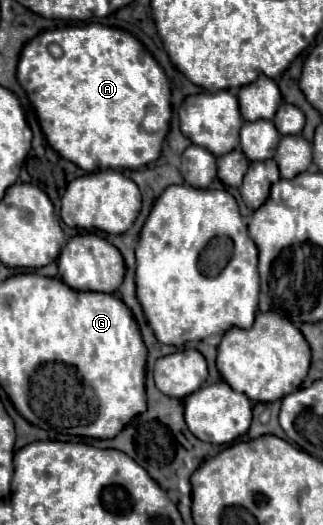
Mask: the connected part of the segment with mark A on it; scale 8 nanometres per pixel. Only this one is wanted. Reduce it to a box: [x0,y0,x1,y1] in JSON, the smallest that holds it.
[18,23,170,173]

